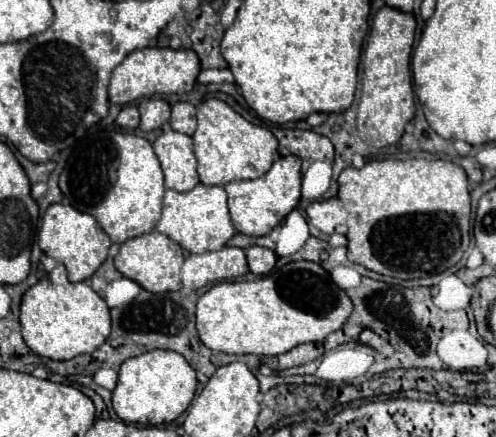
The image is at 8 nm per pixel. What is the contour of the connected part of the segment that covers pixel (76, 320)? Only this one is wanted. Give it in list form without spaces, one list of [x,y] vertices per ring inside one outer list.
[[[62,264],[24,294],[20,324],[24,342],[38,356],[55,361],[69,361],[78,354],[94,352],[110,336],[110,312],[104,298],[100,298],[86,282],[72,284],[66,278],[66,268]]]

